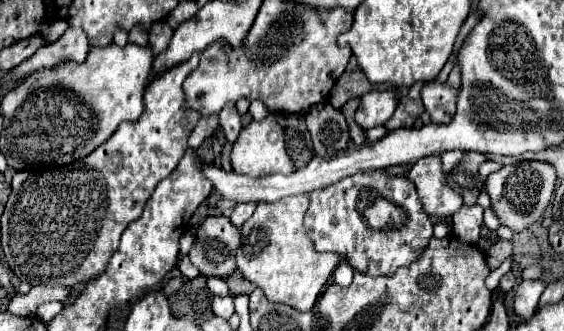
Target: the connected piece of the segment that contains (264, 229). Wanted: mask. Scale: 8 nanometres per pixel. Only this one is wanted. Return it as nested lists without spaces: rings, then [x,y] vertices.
[[[302,194],[286,196],[278,202],[260,202],[256,212],[240,228],[242,244],[236,252],[238,270],[246,280],[262,288],[270,302],[284,302],[302,312],[308,312],[316,306],[322,288],[328,284],[330,276],[342,260],[340,254],[314,252],[312,240],[304,230],[308,204],[308,196]]]

